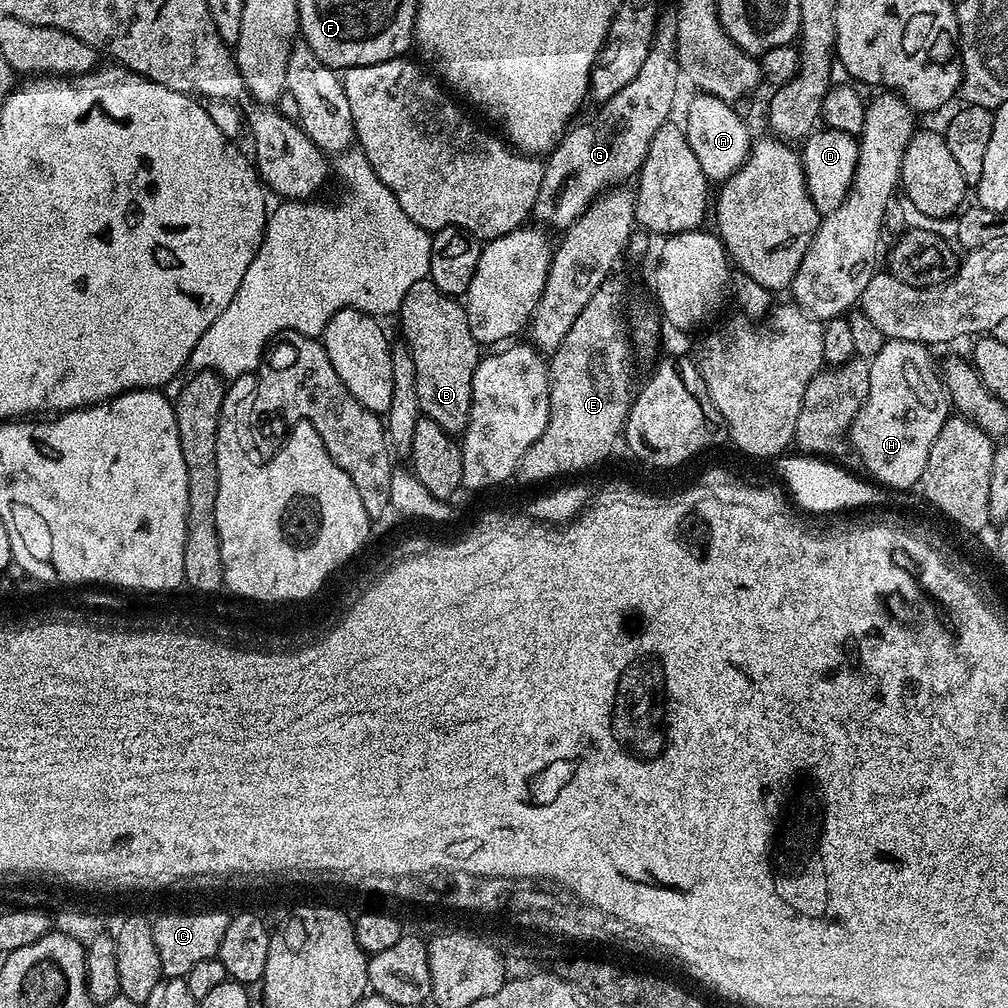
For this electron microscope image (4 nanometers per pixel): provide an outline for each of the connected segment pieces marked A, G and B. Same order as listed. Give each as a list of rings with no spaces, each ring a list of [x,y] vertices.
[[[695,93],[693,97],[686,106],[682,127],[704,176],[710,182],[720,184],[728,180],[748,159],[752,137],[750,138],[743,120],[731,109],[733,107],[727,101],[704,93]]]
[[[661,11],[656,17],[656,33],[646,54],[646,62],[642,62],[638,74],[634,74],[631,82],[622,86],[618,94],[597,107],[600,109],[589,124],[577,123],[547,153],[542,190],[538,190],[538,198],[532,207],[537,225],[567,230],[593,200],[617,186],[627,185],[627,180],[631,181],[639,173],[646,150],[650,150],[650,138],[658,134],[658,126],[669,123],[671,116],[668,115],[676,104],[676,91],[682,85],[676,53],[677,38],[675,11]]]
[[[431,278],[414,282],[406,290],[398,313],[400,328],[418,370],[418,402],[420,411],[438,422],[447,432],[463,433],[470,418],[474,370],[482,358],[481,345],[470,334],[463,303],[457,297],[442,294]]]

